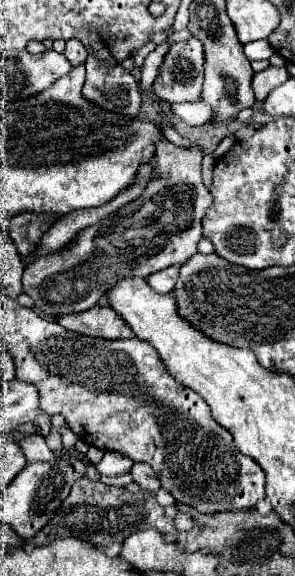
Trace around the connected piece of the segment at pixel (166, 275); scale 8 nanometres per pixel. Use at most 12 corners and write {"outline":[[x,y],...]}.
{"outline":[[167,267],[147,283],[153,291],[171,293],[179,267]]}

